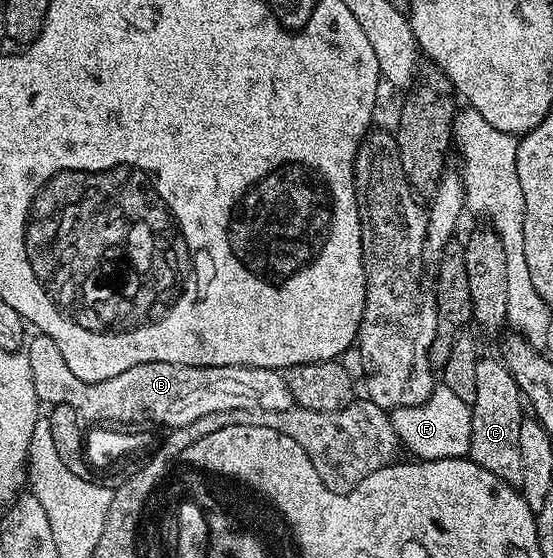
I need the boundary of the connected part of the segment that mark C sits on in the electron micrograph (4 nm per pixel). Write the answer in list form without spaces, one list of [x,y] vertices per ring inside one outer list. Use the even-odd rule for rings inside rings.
[[[482,356],[475,367],[475,399],[471,402],[471,441],[468,458],[487,467],[501,481],[520,486],[523,479],[523,458],[519,451],[519,427],[523,420],[521,388],[515,383],[504,361],[496,356]]]

